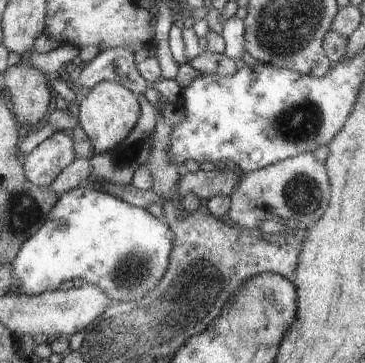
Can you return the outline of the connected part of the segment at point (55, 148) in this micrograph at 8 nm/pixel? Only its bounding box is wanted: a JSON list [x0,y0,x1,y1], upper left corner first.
[22,131,76,187]

